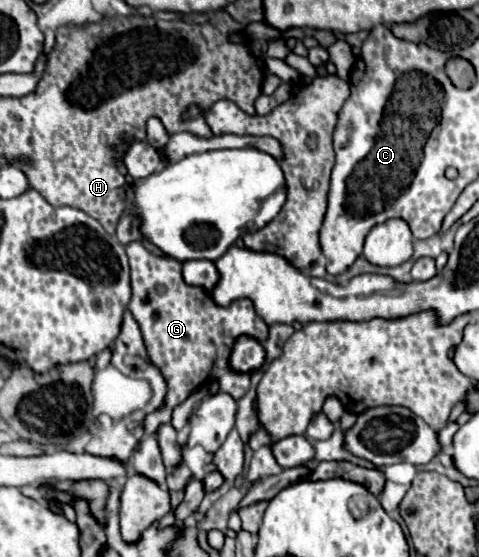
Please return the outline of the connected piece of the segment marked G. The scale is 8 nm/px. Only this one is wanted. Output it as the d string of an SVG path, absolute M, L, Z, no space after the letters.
M140 241L126 245L126 255L132 285L128 309L142 331L148 361L160 369L168 387L164 405L144 417L144 431L152 433L160 423L170 423L172 409L208 381L218 381L222 393L240 401L250 387L250 373L230 369L228 359L232 355L232 347L242 335L260 343L268 339L268 325L254 313L252 303L248 303L248 299L240 299L230 307L218 307L206 289L184 283L180 261L172 257L156 257Z

